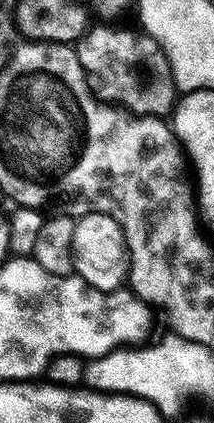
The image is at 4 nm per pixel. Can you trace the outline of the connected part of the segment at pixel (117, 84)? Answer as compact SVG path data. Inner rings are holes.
M80 62L88 80L88 88L99 101L123 108L132 116L163 119L171 115L177 101L176 81L172 79L172 69L168 62Z

